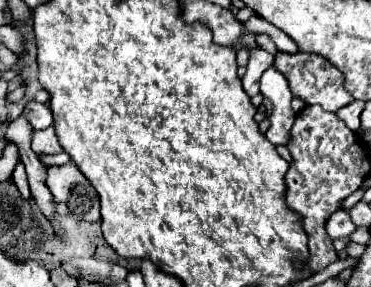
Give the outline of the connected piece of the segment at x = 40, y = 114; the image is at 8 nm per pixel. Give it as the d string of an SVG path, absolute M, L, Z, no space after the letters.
M29 101L25 105L25 117L29 119L29 123L35 129L47 129L53 125L53 111L49 109L49 105L45 103L37 103L37 101Z

